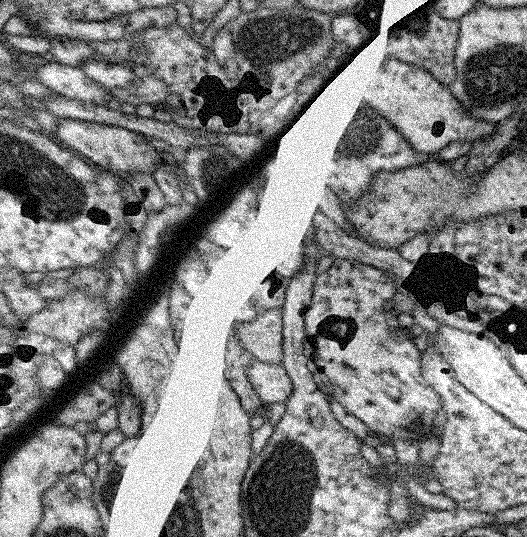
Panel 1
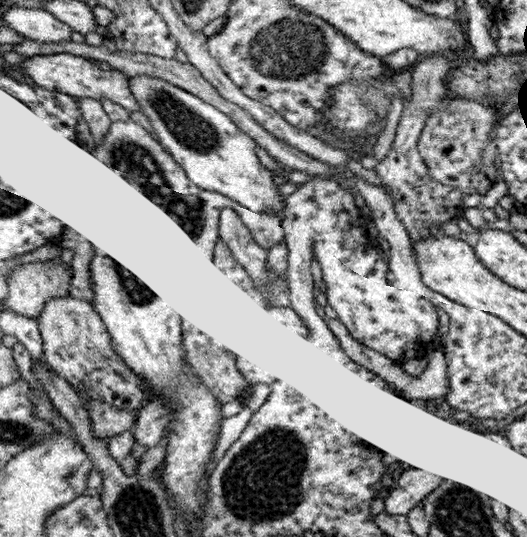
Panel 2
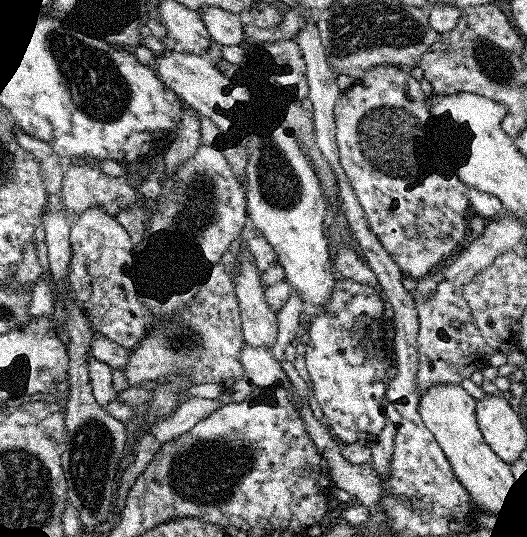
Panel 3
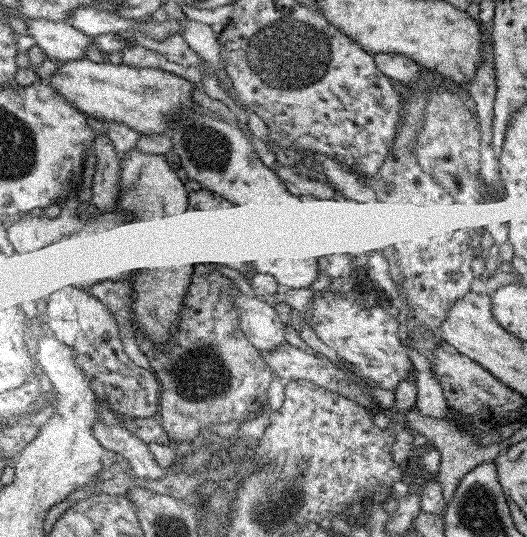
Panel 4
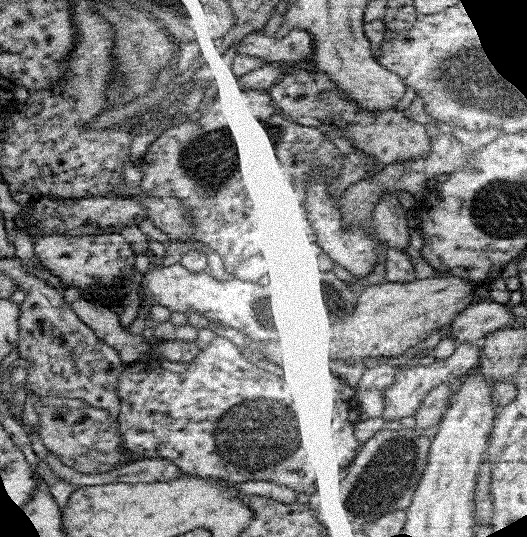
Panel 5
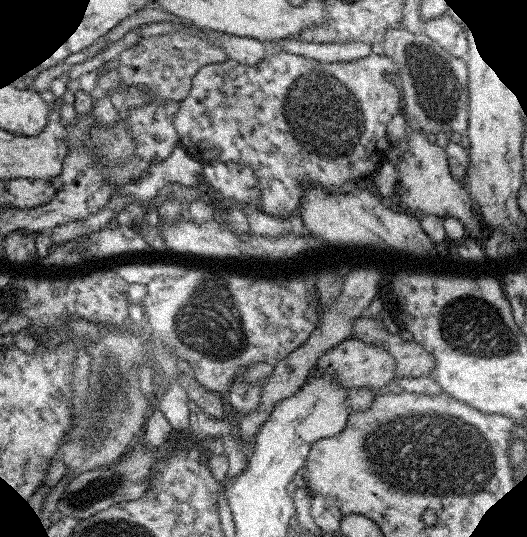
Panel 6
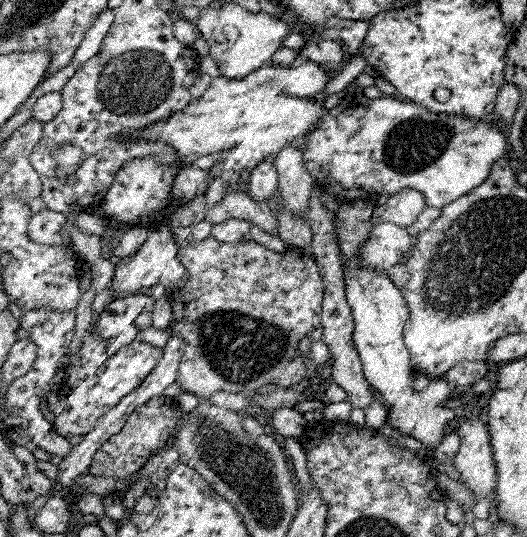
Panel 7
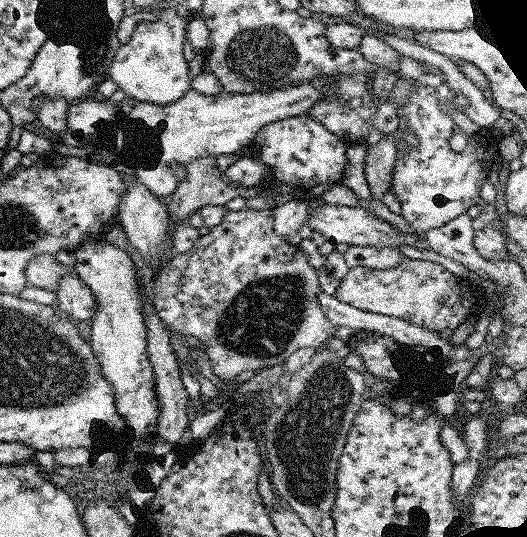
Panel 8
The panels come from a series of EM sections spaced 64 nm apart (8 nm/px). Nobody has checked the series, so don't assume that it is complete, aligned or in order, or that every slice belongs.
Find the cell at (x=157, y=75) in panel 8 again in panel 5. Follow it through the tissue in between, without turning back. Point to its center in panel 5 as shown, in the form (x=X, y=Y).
(x=403, y=397)

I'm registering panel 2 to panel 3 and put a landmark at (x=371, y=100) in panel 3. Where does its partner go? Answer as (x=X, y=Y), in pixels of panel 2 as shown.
(x=244, y=29)

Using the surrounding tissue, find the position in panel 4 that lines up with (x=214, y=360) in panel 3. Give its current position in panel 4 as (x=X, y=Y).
(x=235, y=383)

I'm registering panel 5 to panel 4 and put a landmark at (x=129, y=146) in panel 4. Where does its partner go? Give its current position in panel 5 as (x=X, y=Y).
(x=391, y=267)

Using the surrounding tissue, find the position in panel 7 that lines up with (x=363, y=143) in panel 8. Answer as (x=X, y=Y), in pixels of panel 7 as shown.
(x=85, y=207)

